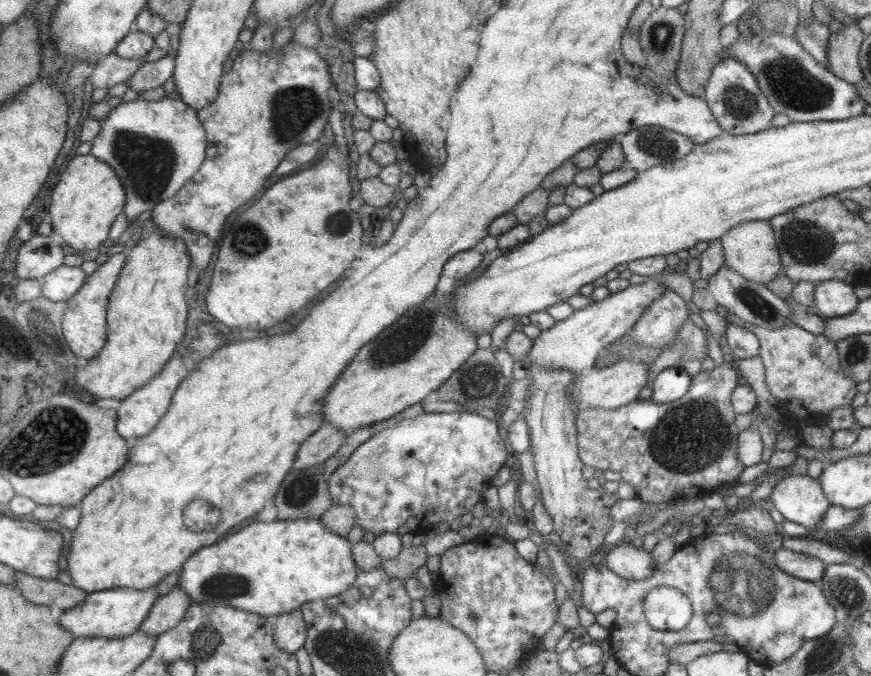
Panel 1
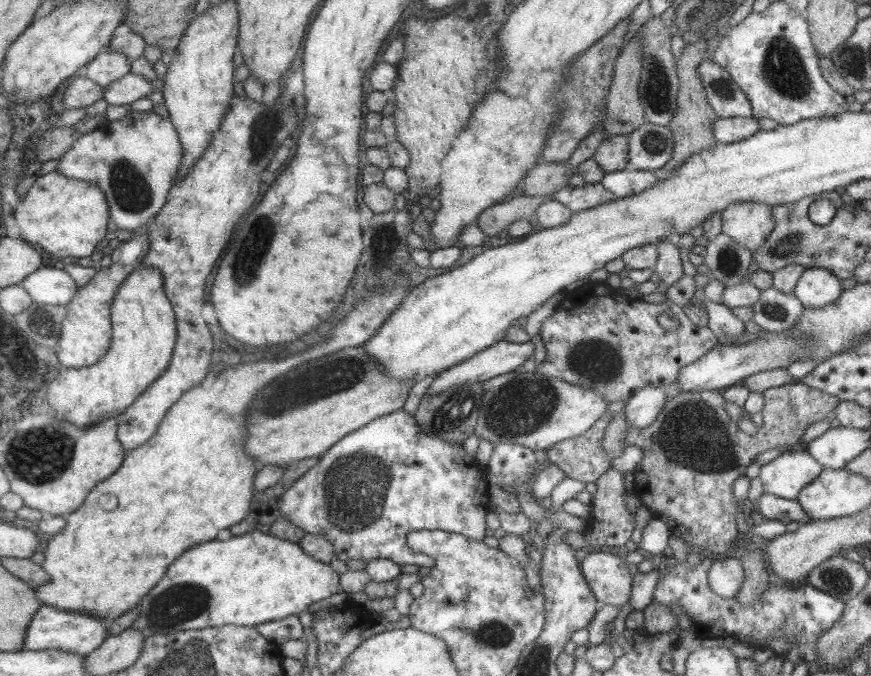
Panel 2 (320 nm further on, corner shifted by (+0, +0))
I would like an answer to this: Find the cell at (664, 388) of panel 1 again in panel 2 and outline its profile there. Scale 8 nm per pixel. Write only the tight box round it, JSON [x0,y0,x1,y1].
[622,386,665,429]

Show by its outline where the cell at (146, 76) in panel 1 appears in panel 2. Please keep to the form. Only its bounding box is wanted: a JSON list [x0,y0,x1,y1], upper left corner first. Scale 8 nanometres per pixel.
[104,73,157,106]

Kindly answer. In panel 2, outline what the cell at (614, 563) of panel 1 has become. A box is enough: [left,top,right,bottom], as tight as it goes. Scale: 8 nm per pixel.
[581,552,632,610]

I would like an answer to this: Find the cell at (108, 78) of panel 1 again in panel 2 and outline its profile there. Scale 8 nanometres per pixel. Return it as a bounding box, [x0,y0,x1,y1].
[63,77,105,110]

